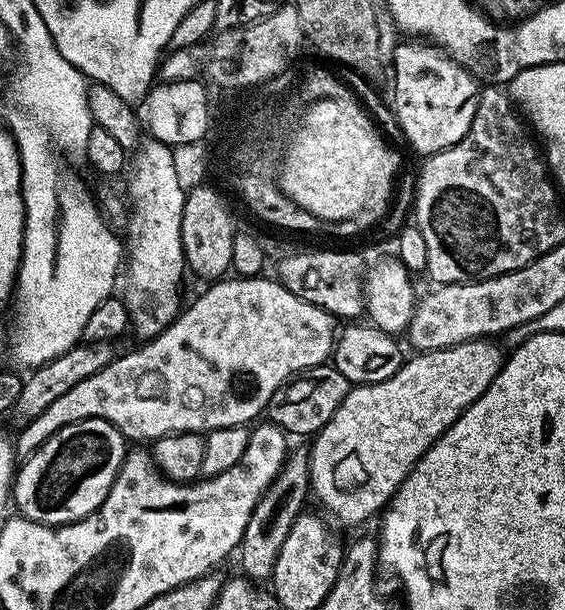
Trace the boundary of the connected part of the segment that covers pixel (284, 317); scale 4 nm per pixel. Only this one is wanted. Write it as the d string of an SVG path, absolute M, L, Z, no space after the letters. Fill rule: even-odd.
M223 277L211 282L207 286L210 288L159 335L138 345L142 347L127 355L119 354L104 369L92 373L92 377L84 377L80 385L72 385L72 389L56 397L56 401L52 401L40 417L21 428L17 432L18 439L16 435L17 458L26 460L33 451L40 449L40 445L44 445L44 441L48 441L48 437L64 429L64 425L85 419L108 421L127 441L153 441L165 435L205 433L253 424L265 412L272 393L278 387L311 367L323 366L333 356L336 342L335 316L296 297L296 293L278 282L277 278L266 278Z

